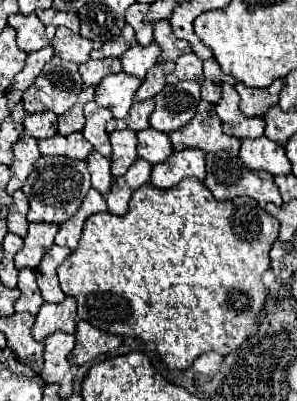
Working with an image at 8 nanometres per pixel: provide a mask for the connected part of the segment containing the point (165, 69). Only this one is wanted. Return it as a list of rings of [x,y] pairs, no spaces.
[[[165,61],[157,63],[153,69],[147,71],[147,77],[143,79],[143,85],[135,93],[135,101],[145,101],[149,97],[155,97],[165,87],[165,77],[175,69],[175,63]]]

